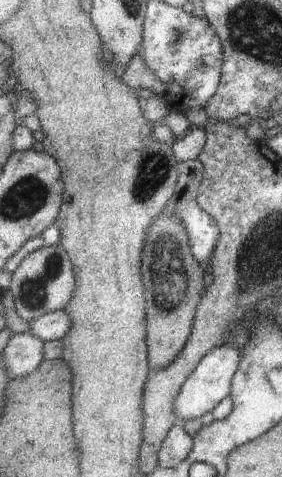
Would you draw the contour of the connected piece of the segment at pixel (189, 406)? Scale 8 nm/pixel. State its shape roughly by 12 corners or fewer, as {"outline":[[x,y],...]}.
{"outline":[[233,345],[204,356],[175,403],[199,418],[232,394],[242,352]]}

